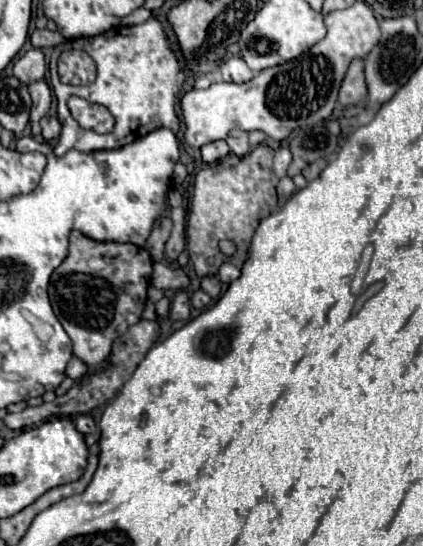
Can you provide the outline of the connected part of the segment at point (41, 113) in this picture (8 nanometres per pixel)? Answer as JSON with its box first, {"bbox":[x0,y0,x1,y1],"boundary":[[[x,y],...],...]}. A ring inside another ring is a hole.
{"bbox":[28,79,52,139],"boundary":[[[44,79],[28,85],[28,89],[30,89],[30,95],[32,95],[32,111],[30,111],[32,137],[40,139],[38,137],[38,133],[40,133],[38,121],[48,115],[48,109],[50,109],[50,103],[52,103],[52,93],[50,93],[50,87],[48,87],[48,83]]]}

